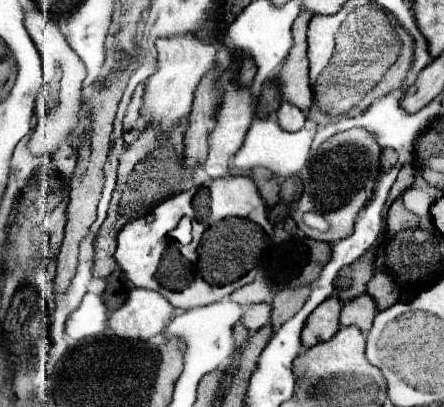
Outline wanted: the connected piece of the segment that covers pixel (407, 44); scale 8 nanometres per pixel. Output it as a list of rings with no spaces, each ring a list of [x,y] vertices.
[[[395,24],[395,30],[399,32],[399,38],[401,38],[401,44],[403,44],[401,46],[401,54],[393,62],[393,66],[385,72],[385,76],[381,78],[381,82],[373,88],[375,98],[381,98],[381,96],[389,94],[391,90],[401,88],[403,82],[405,82],[405,78],[407,78],[407,74],[409,74],[409,68],[413,64],[413,44],[415,42],[413,42],[411,34],[401,24]]]

